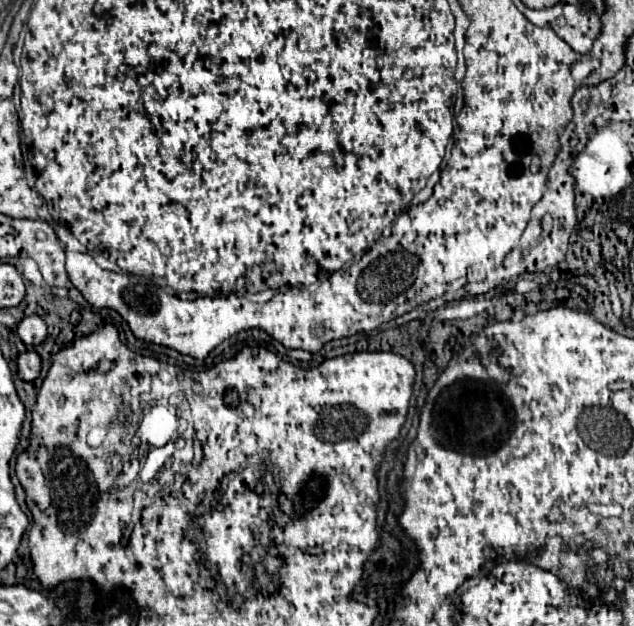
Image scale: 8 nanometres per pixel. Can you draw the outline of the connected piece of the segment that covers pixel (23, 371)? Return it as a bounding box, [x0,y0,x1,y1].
[17,352,41,382]

